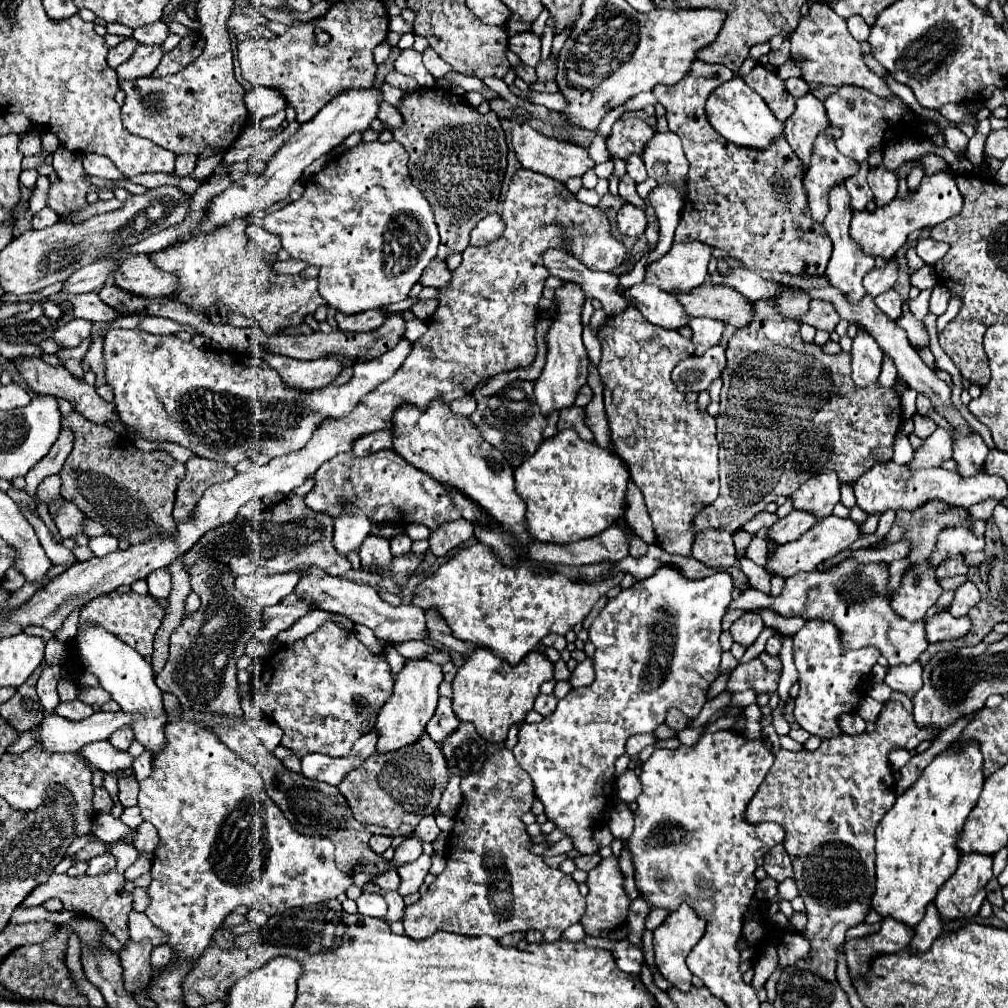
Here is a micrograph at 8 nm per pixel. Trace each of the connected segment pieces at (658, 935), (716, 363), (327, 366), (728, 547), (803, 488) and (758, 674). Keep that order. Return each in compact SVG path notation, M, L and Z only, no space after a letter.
M681 904L679 910L671 912L665 918L665 922L653 930L655 966L665 980L669 980L675 988L679 988L683 992L691 988L691 978L693 978L693 974L689 972L689 968L685 964L685 958L691 952L691 948L697 944L697 940L701 940L703 928L705 928L703 920L699 920L699 916L695 916L695 912L691 912L691 908L687 908L687 904Z
M713 346L701 356L681 360L673 370L673 380L679 392L703 392L713 380L717 380L725 368L725 348Z
M265 352L263 358L271 368L283 376L285 384L291 384L293 388L303 390L315 390L331 384L339 372L343 370L343 362L339 358L321 358L321 360L291 360L287 356L279 356L273 352Z
M711 528L695 536L693 542L693 558L703 562L705 566L727 566L735 564L735 546L731 542L731 534L721 528Z
M825 472L809 478L791 494L793 510L809 512L817 520L823 520L833 514L835 504L839 502L839 480L835 472Z
M755 658L747 664L739 664L727 682L725 692L735 694L743 690L753 690L755 694L773 694L777 692L777 682L779 682L781 672L771 672L765 668L765 664Z

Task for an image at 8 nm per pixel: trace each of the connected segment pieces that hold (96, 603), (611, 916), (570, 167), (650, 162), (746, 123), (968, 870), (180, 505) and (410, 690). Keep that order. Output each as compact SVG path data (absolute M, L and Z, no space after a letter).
M109 592L109 594L103 594L103 596L99 596L99 598L95 598L95 600L91 600L83 606L79 624L83 624L83 626L87 626L87 624L101 626L107 632L111 632L113 636L117 636L121 642L135 648L141 656L149 656L153 652L153 638L155 638L155 634L161 626L163 614L165 614L163 608L149 594L139 596L135 592L127 592L127 594Z
M615 856L601 860L599 866L589 872L587 886L589 886L587 910L585 910L585 914L581 918L581 924L583 924L585 932L591 934L591 936L599 936L601 930L613 930L613 928L625 926L625 920L627 920L627 912L629 912L629 904L631 902L625 896L625 890L623 890L623 874L619 870L619 862L617 862Z
M523 122L513 126L513 148L515 148L515 154L517 154L519 162L523 164L523 168L545 174L545 176L551 176L551 178L555 178L563 184L569 178L581 178L589 168L595 166L595 162L589 158L585 148L569 144L569 142L559 142L559 140L547 138L547 136L535 132L533 128L529 128Z
M657 132L645 144L641 158L645 162L647 174L655 178L659 184L675 182L683 188L683 184L687 182L689 164L681 148L681 140L673 132L665 132L665 134Z
M733 76L729 82L717 86L707 102L707 112L709 112L709 122L711 126L729 142L739 144L739 146L749 146L749 148L767 148L775 136L781 134L783 122L779 122L775 116L771 116L767 104L763 98L747 88L739 76Z
M965 854L959 868L935 896L935 906L943 920L971 918L981 910L985 900L985 884L993 878L993 856Z
M193 456L187 460L187 474L177 486L177 500L173 516L177 522L187 522L193 516L197 502L203 492L219 482L227 482L233 478L233 468L227 464L219 464L215 460Z
M411 660L405 664L405 668L397 674L393 696L387 700L387 704L381 708L377 716L377 748L375 752L393 752L399 750L407 744L415 744L421 734L425 732L425 724L431 720L437 708L437 698L439 698L439 684L443 682L443 672L439 664L433 664L429 660Z

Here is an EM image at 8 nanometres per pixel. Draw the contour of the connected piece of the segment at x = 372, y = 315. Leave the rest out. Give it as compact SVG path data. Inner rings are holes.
M381 310L361 312L361 316L339 316L335 314L335 320L341 330L345 332L371 332L385 324L385 314Z

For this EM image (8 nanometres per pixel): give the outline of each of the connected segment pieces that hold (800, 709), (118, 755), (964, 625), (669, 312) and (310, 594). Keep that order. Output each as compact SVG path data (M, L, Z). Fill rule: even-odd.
M809 620L793 636L795 666L799 672L799 696L795 700L795 720L811 736L819 740L831 740L841 736L839 716L855 712L859 702L859 690L867 682L871 668L877 664L881 652L873 646L861 650L849 650L841 642L841 634L835 624L825 620Z
M109 740L87 744L87 748L83 748L81 754L103 772L115 772L119 768L125 768L125 766L133 764L133 758L127 752L121 752L121 750L113 748L109 744Z
M941 612L925 620L925 634L929 644L963 638L969 632L969 628L971 628L971 620L967 616L955 618L949 612Z
M637 284L623 294L631 300L631 304L655 326L667 330L679 330L689 326L689 314L679 304L675 296L667 296L667 292L659 292L659 288L651 288L649 284Z
M307 568L307 572L311 572L311 576L307 580L299 580L299 588L295 588L295 592L299 592L299 596L307 596L307 600L311 600L311 604L315 604L317 608L327 610L327 612L335 612L335 614L343 614L349 620L371 628L379 640L383 638L385 642L391 642L391 644L427 638L429 632L425 626L425 612L421 608L391 606L385 600L381 600L377 590L371 586L355 584L345 578L325 574L323 570L317 570L317 568Z

